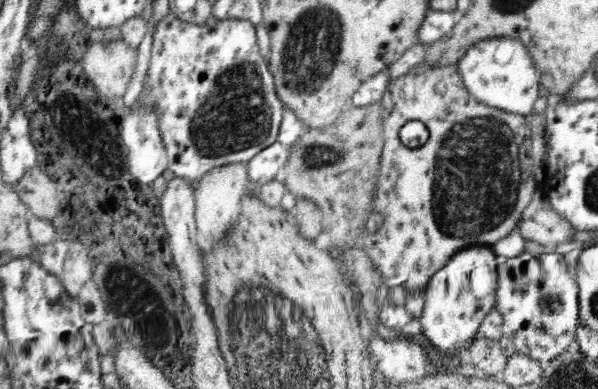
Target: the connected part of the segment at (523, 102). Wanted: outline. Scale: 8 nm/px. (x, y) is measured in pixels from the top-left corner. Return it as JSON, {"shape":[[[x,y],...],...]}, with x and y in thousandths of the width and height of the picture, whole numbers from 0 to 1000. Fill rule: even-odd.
{"shape":[[[856,95],[806,103],[783,123],[776,144],[769,147],[764,170],[776,221],[803,265],[873,298],[893,290],[896,254],[906,242],[903,183],[871,103]]]}

